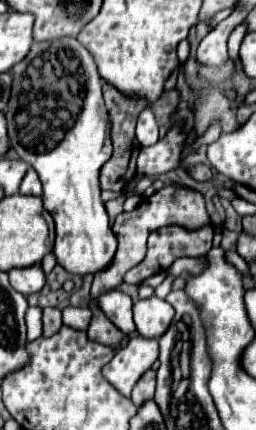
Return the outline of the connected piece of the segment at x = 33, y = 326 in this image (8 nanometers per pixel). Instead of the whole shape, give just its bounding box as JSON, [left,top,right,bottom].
[25,307,43,341]

